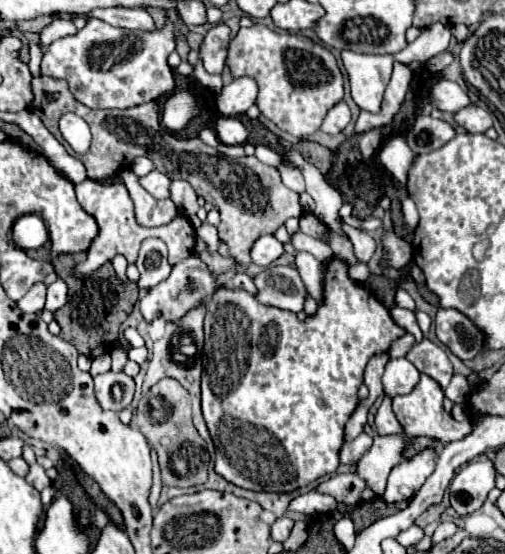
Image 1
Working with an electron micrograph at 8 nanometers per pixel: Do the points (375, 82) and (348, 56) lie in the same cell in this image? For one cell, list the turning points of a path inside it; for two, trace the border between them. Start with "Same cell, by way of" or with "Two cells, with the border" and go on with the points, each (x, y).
Same cell, by way of (365, 65)

